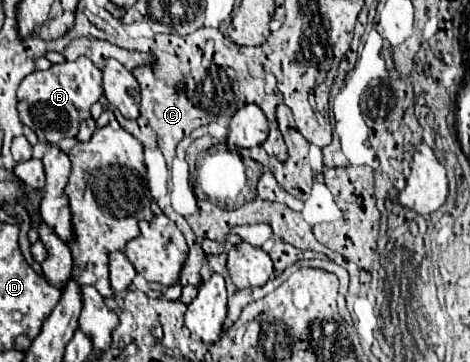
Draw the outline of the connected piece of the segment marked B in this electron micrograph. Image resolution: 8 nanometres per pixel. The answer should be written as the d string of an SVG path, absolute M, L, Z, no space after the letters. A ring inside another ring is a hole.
M84 56L74 62L52 64L48 70L28 74L18 88L18 114L24 126L42 142L74 138L82 120L90 118L90 106L102 96L102 72Z

